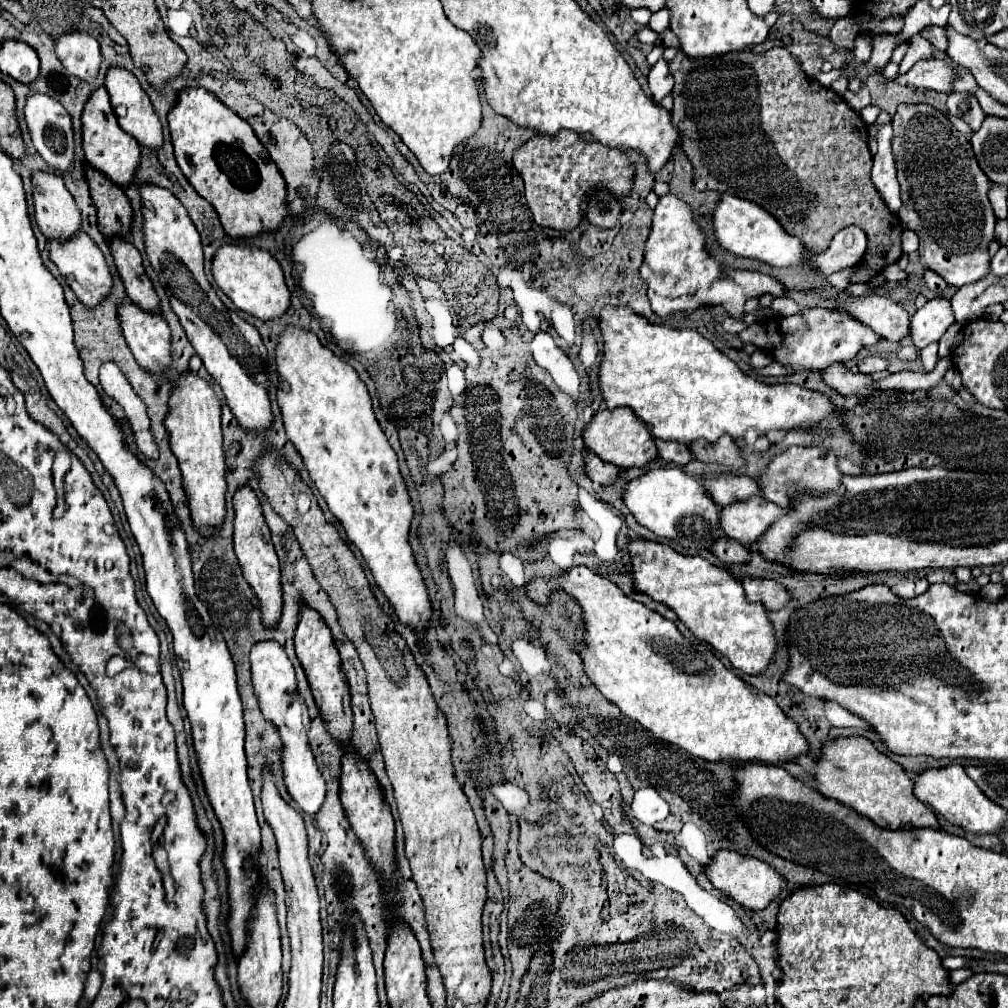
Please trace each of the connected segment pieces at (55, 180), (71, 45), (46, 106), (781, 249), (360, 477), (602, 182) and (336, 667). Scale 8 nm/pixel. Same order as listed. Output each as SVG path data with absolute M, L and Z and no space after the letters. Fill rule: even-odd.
M36 170L32 174L34 218L46 238L70 238L80 224L80 212L56 172Z
M82 32L62 34L62 38L56 38L54 44L56 56L60 58L68 74L80 80L92 80L98 74L102 56L98 42L90 38L90 34Z
M28 92L24 116L26 116L26 124L28 124L32 144L40 152L40 156L48 162L48 166L58 170L58 172L70 170L72 168L72 156L74 156L74 134L72 134L70 114L66 112L66 108L48 94Z
M722 194L718 200L716 208L712 210L712 228L714 228L714 238L718 246L724 250L736 254L736 256L746 256L746 258L756 258L762 260L770 266L794 266L804 262L810 254L802 246L802 242L790 234L778 224L778 220L762 210L758 204L732 196L732 194Z
M286 326L276 340L276 372L278 372L278 406L282 412L284 428L288 440L300 452L304 466L310 472L318 492L328 502L332 514L344 526L348 538L360 548L370 572L386 594L386 598L394 604L400 620L414 628L414 632L422 638L426 632L426 622L432 616L428 588L422 580L422 574L414 562L412 548L408 544L408 528L412 522L412 502L406 490L406 484L398 470L398 458L392 446L382 432L370 402L370 394L366 384L360 380L358 372L340 356L336 356L330 348L326 348L312 330L300 326Z
M560 130L554 136L534 134L514 150L514 168L524 180L526 202L538 226L572 230L580 224L592 188L606 188L614 198L628 196L634 186L636 166L624 150L610 150L600 142L582 142L574 130Z
M304 606L304 610L300 612L300 622L298 622L298 628L296 628L294 644L296 644L296 656L302 662L304 670L306 670L308 682L312 686L316 704L322 710L322 716L324 716L324 722L326 722L328 732L332 736L336 736L342 746L346 746L348 740L350 740L350 728L352 728L350 688L348 688L346 676L342 672L340 656L338 656L338 650L334 646L330 628L326 628L324 620L312 608L306 610L306 606Z

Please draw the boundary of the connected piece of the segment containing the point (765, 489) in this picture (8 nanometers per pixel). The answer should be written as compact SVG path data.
M790 446L782 454L776 454L766 470L756 478L762 486L762 498L786 508L792 504L794 492L842 492L842 472L836 466L836 454L832 448L822 446Z

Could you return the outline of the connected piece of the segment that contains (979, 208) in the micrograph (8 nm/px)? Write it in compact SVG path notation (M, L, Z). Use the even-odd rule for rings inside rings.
M928 104L898 106L898 112L892 118L892 128L894 128L892 152L902 190L902 208L898 216L908 230L914 230L920 236L920 248L918 248L920 262L926 268L940 274L950 286L956 288L984 278L990 268L988 244L994 240L996 218L992 204L988 200L992 182L980 170L970 146L970 138L958 132L942 112L938 112Z

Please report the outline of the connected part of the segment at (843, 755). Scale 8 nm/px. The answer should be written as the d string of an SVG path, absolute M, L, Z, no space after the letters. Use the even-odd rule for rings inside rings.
M850 736L826 740L812 778L816 780L820 794L854 808L858 814L870 818L882 828L938 828L934 810L914 796L912 780L904 768L878 752L868 738Z

